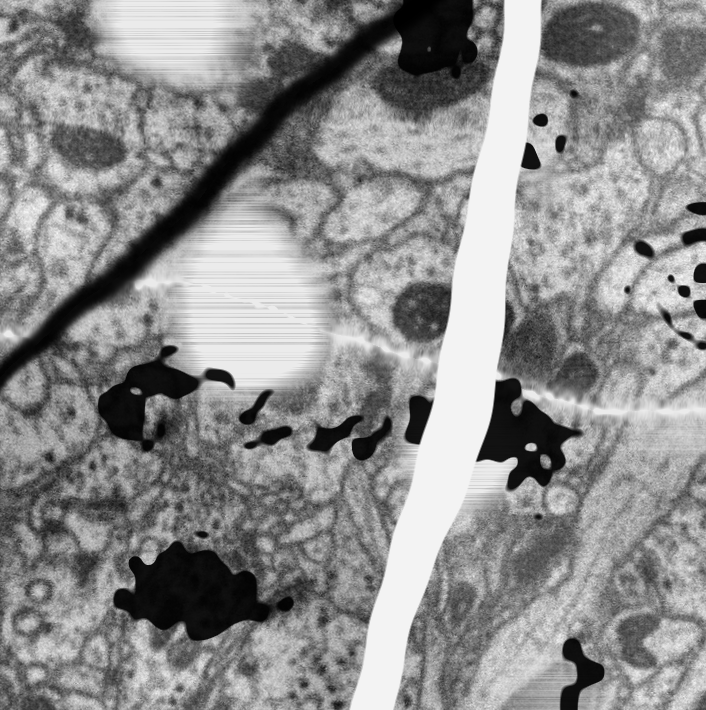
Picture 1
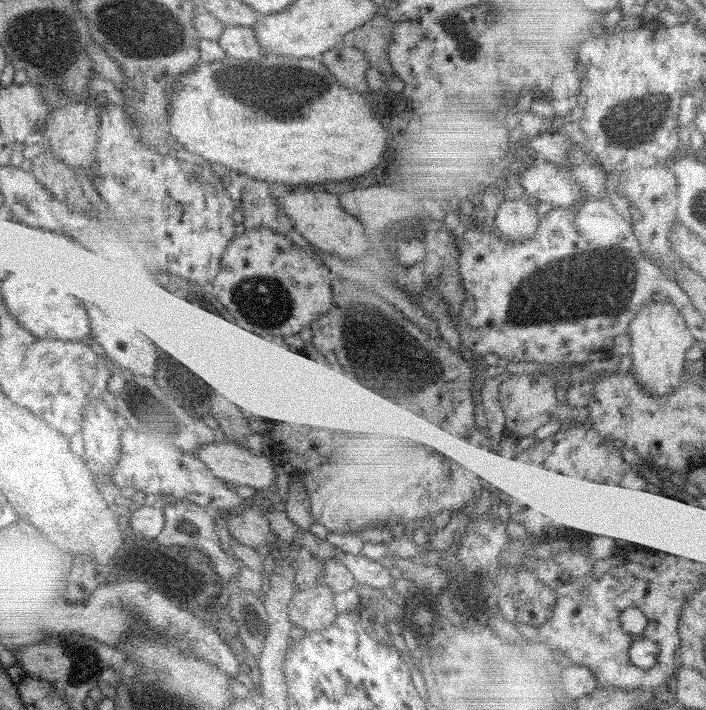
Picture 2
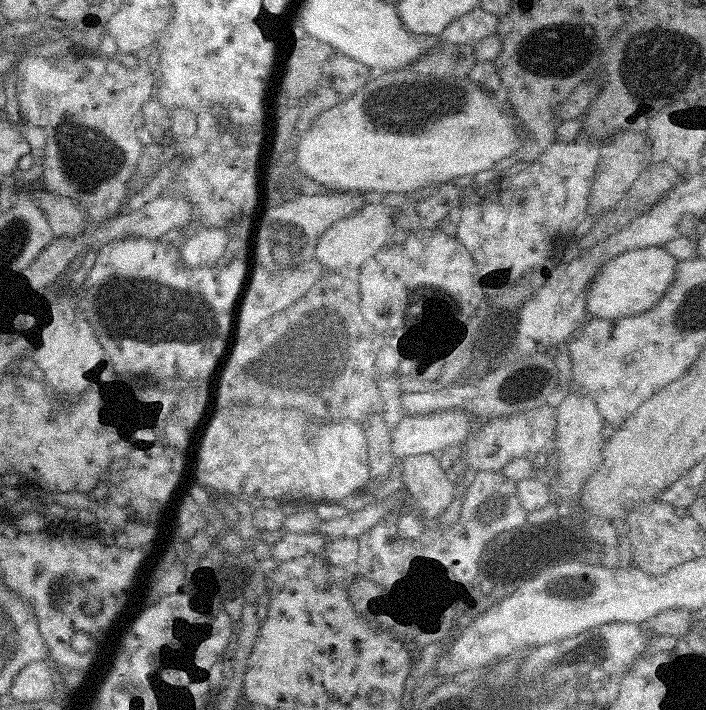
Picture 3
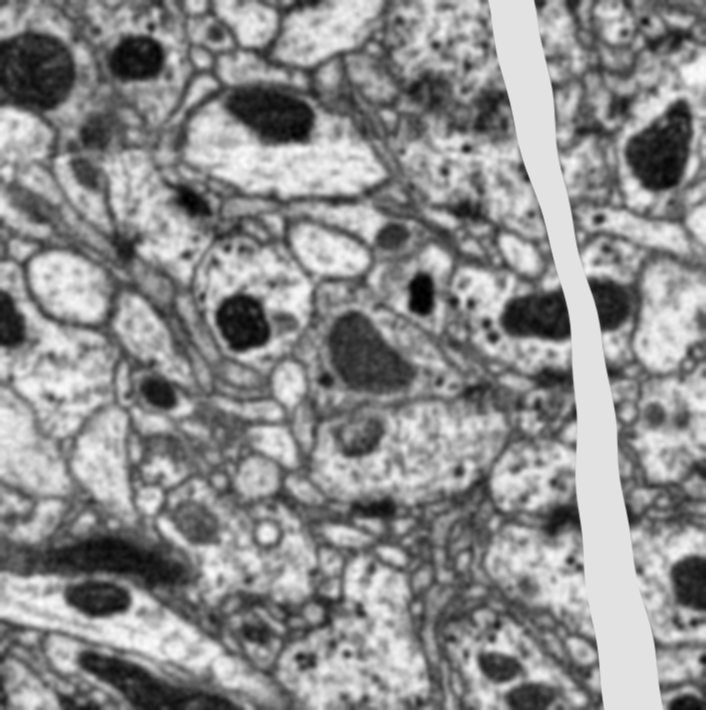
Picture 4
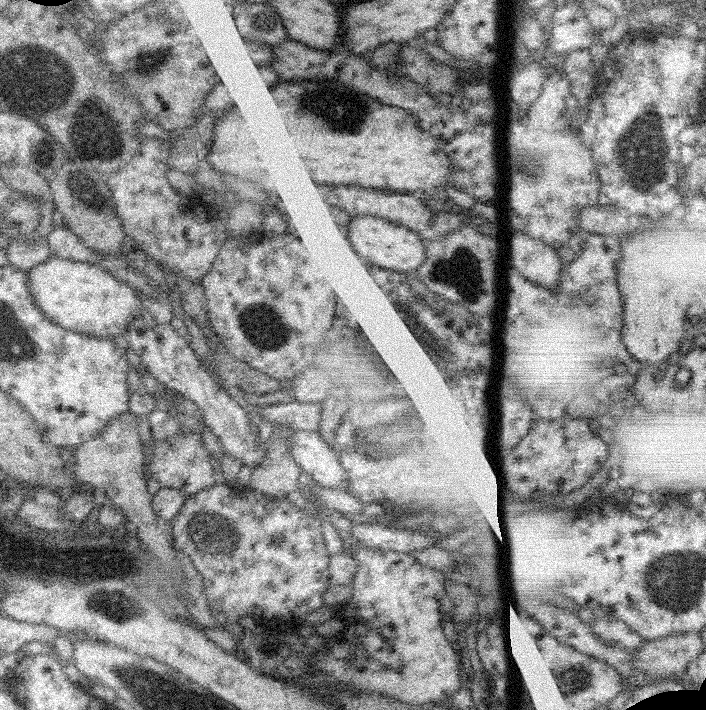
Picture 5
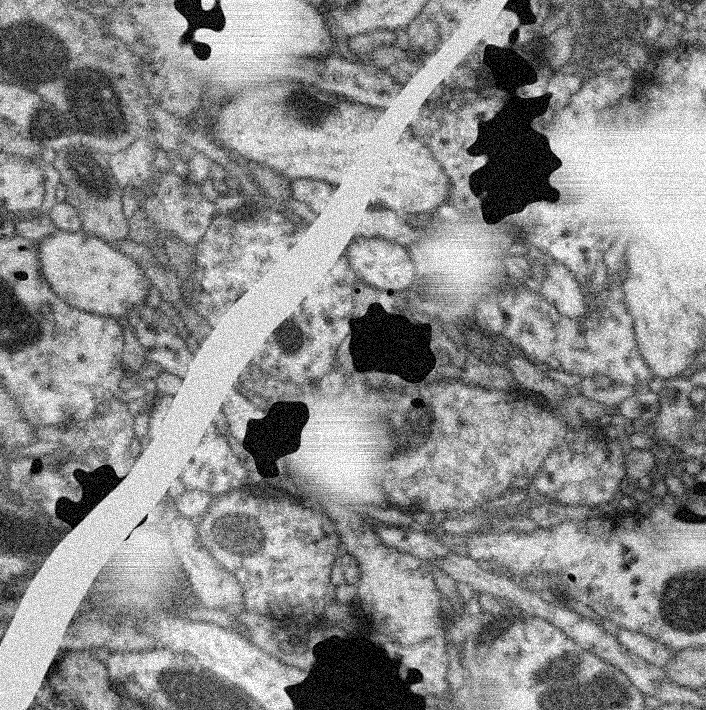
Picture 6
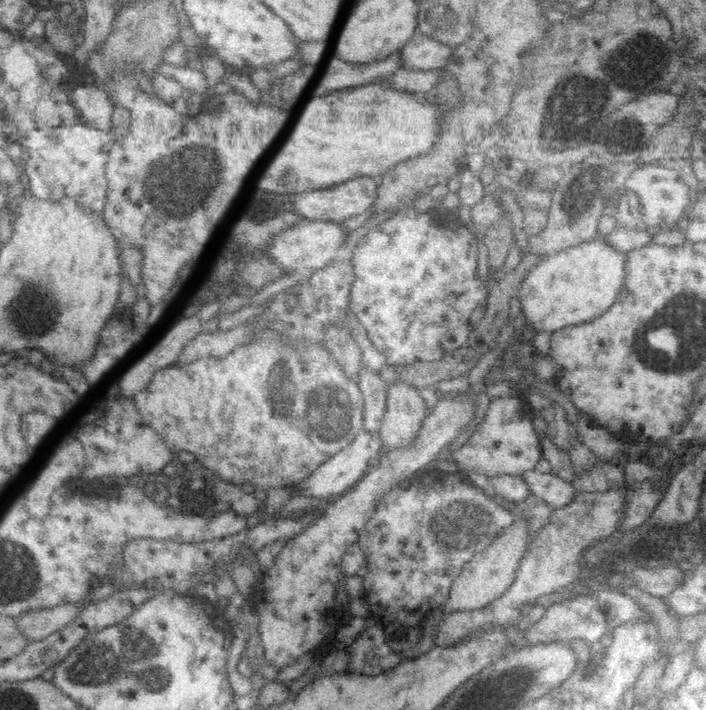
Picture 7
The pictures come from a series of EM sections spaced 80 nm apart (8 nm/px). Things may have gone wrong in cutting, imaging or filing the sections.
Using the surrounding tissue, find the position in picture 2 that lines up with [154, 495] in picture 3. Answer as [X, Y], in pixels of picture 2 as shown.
[582, 469]

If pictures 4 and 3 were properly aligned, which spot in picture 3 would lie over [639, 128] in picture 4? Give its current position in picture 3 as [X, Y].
[104, 136]

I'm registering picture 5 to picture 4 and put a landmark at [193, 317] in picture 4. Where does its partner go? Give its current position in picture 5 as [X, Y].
[203, 323]

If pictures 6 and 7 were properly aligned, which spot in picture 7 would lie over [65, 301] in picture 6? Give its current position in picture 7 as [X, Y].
[614, 311]

